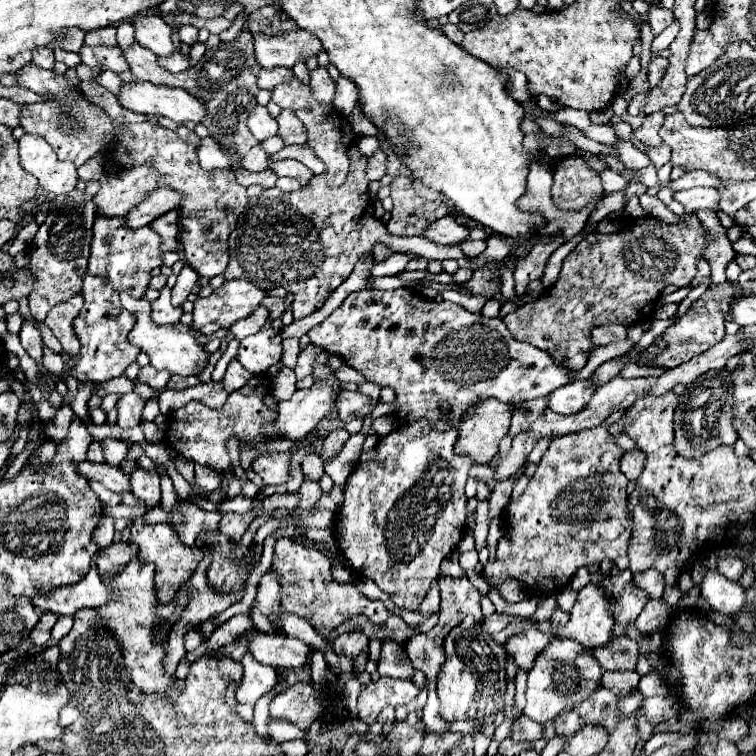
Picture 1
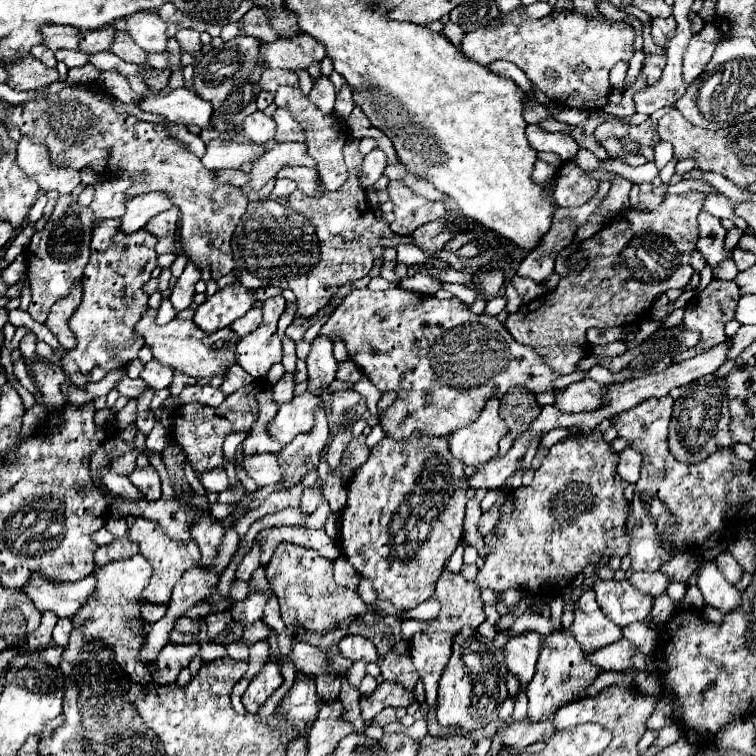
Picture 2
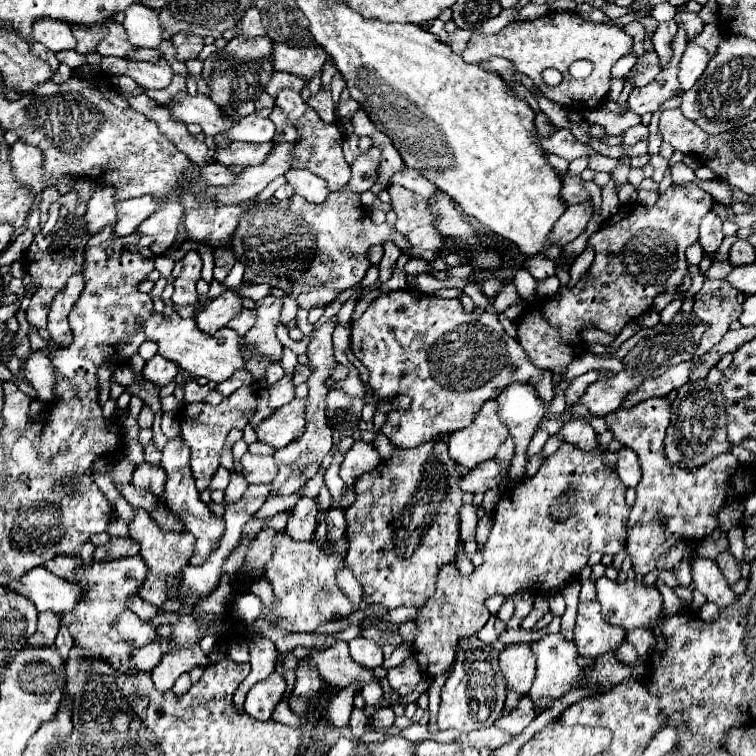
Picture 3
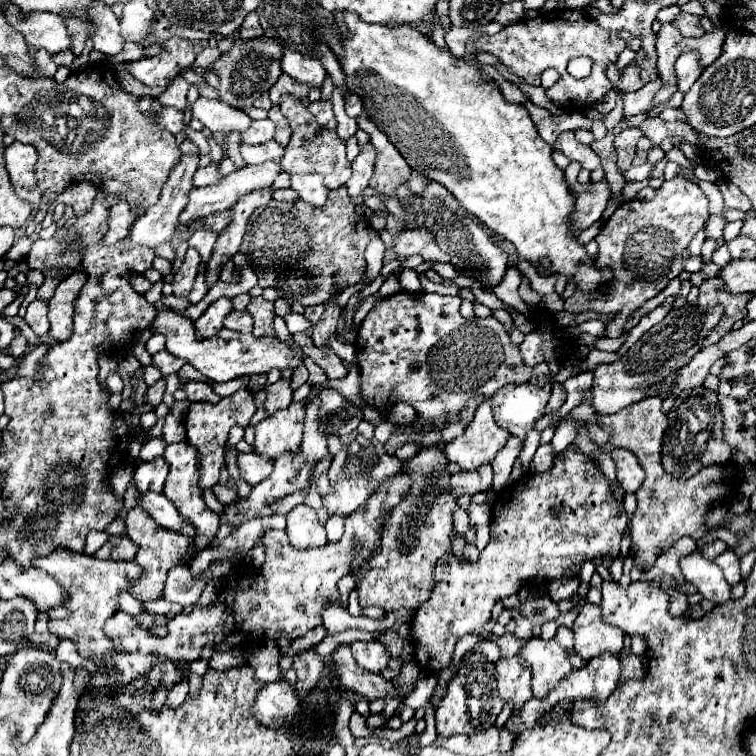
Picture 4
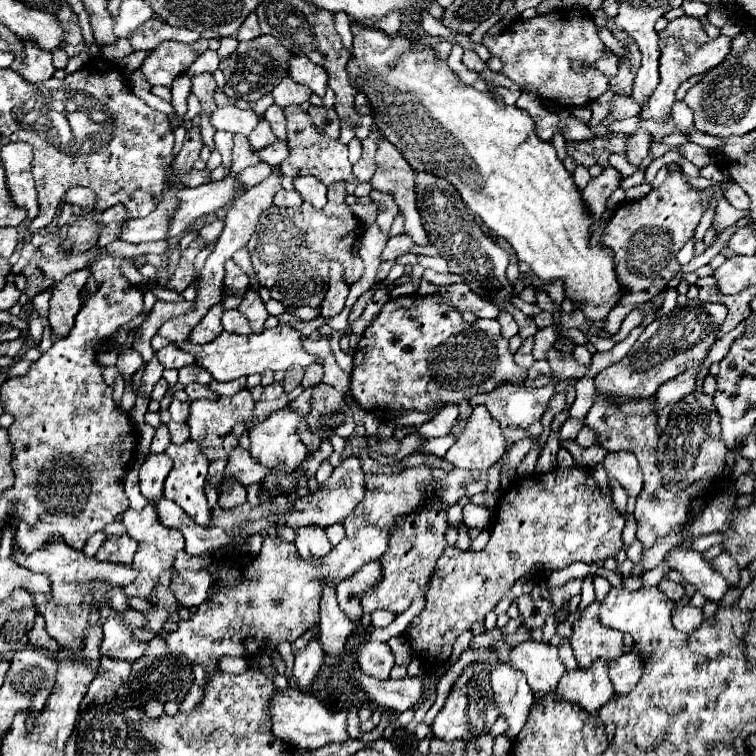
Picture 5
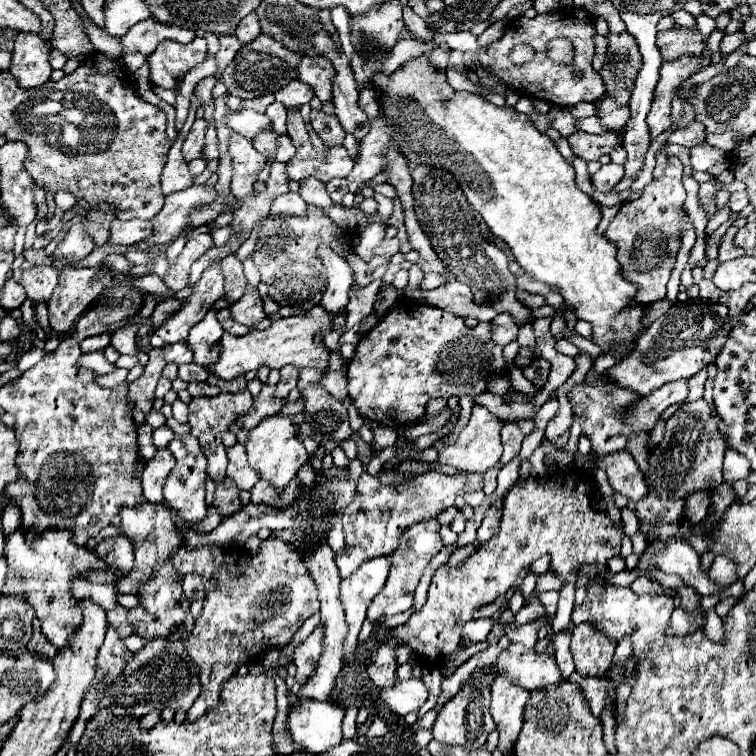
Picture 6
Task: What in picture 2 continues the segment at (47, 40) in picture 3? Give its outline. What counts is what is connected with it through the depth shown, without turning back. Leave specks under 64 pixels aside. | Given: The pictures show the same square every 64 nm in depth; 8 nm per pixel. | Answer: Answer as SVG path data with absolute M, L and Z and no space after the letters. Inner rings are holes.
M44 28L44 44L50 50L78 50L80 30L78 28Z

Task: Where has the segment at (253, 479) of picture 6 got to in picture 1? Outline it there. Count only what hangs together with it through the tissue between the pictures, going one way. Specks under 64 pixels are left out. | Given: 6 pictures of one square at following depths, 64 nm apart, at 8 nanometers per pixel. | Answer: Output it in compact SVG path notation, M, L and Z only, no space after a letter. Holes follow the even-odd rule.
M290 452L258 456L252 462L252 470L264 480L264 484L286 484L290 478Z

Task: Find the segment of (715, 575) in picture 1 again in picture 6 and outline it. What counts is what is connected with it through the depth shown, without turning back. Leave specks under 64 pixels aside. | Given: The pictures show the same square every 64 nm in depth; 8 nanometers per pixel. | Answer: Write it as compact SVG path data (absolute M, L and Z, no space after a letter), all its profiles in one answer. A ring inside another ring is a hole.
M672 540L654 562L662 572L678 574L686 586L692 586L702 596L720 596L724 590L708 576L708 570L702 570L700 554L694 552L688 540Z

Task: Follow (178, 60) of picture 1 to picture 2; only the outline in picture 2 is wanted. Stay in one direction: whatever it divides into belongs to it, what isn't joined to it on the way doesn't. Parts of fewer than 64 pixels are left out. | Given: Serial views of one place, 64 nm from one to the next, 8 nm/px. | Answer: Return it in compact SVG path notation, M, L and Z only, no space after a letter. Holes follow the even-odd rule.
M164 52L164 54L150 54L148 56L148 62L150 62L150 66L154 66L156 70L174 70L172 68L172 64L168 62L168 54Z

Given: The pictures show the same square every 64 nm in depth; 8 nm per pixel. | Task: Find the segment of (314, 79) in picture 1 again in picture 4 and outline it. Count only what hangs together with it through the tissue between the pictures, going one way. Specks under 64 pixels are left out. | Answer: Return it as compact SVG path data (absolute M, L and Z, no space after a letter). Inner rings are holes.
M318 100L318 102L310 102L308 110L316 116L316 120L324 126L324 128L336 128L336 120L334 120L334 112L332 112L332 102L330 100Z

